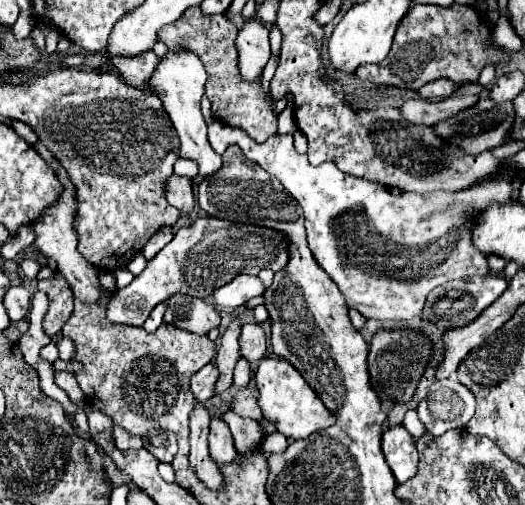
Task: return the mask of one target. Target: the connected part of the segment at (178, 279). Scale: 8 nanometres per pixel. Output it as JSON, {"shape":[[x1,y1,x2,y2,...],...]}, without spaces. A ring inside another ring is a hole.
{"shape":[[199,217,187,229,179,229,171,243,167,243,155,259,127,287,117,289,109,297,107,319,111,323,143,325,151,309,167,299,171,293,189,297,209,297,211,291,223,287,237,275,259,275,261,269,283,269,289,259,289,239,283,231,275,231,251,223,231,223,219,217]]}

